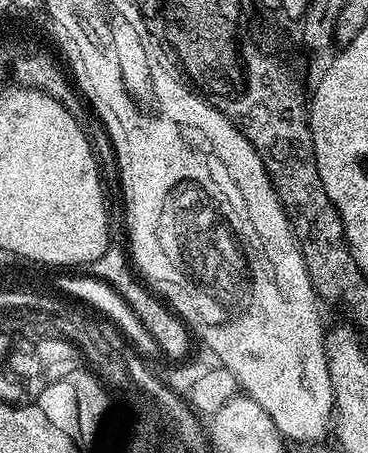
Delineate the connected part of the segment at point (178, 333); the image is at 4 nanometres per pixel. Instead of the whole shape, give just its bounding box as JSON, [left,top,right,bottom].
[91,243,190,359]

